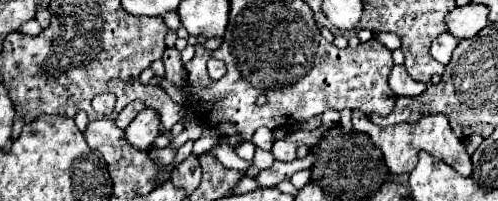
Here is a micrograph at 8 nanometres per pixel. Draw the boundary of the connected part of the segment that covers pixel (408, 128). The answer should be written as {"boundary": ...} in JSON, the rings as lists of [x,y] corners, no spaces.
{"boundary":[[[353,111],[353,131],[367,133],[371,137],[375,147],[379,147],[383,151],[383,161],[385,161],[389,173],[393,173],[393,175],[411,173],[413,167],[417,165],[417,153],[421,149],[431,151],[431,155],[435,155],[443,163],[451,165],[463,177],[471,175],[471,157],[467,155],[463,141],[457,139],[455,133],[451,131],[445,115],[427,115],[427,117],[419,119],[417,123],[399,123],[395,127],[377,127],[371,121],[367,121],[367,117],[363,113]]]}

